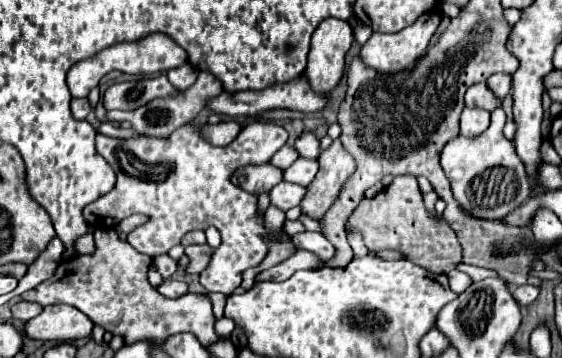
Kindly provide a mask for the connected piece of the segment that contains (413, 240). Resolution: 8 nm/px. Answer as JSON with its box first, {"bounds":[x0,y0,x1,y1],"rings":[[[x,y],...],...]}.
{"bounds":[345,175,461,273],"rings":[[[399,175],[389,187],[379,191],[375,197],[361,197],[359,205],[345,221],[345,231],[361,233],[363,243],[369,251],[379,253],[383,249],[395,249],[407,255],[407,259],[427,267],[435,273],[449,273],[461,261],[461,245],[457,235],[447,227],[447,223],[433,221],[423,205],[423,197],[413,175]]]}

